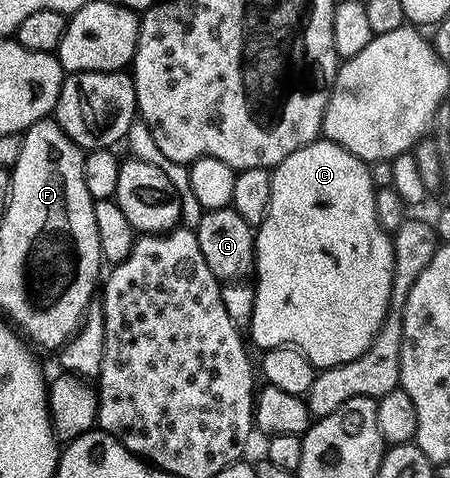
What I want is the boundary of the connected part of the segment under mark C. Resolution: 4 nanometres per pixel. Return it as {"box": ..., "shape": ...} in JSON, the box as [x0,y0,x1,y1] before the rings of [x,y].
{"box":[248,137,394,369],"shape":[[[325,137],[296,149],[273,168],[268,213],[254,237],[258,283],[248,326],[251,344],[254,342],[258,349],[297,347],[315,369],[356,361],[373,345],[390,309],[394,276],[394,244],[378,220],[374,195],[369,166]]]}

